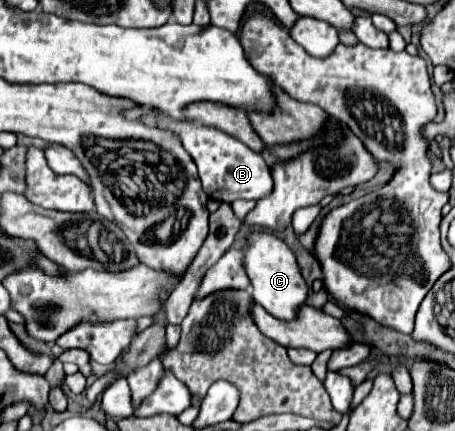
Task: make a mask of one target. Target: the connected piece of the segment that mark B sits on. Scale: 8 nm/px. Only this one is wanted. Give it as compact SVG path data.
M136 105L134 109L124 109L122 115L128 121L142 121L146 127L158 127L158 129L174 133L180 139L182 147L188 151L188 155L194 159L200 181L202 181L202 189L206 191L210 199L232 203L236 199L256 201L260 197L270 195L270 189L274 187L272 177L270 177L270 167L264 163L264 159L256 151L252 151L248 145L234 139L232 135L220 129L196 123L196 121L166 115L148 105Z

